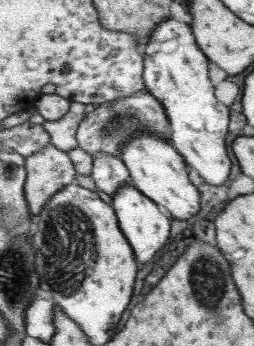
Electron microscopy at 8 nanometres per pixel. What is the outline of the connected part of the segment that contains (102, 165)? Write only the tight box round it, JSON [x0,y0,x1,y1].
[90,153,130,196]

